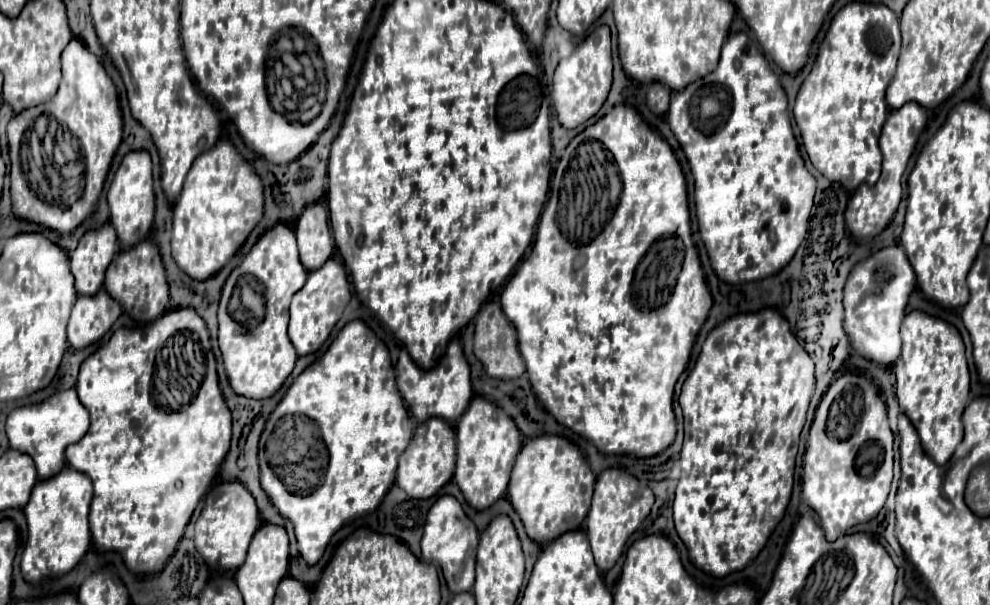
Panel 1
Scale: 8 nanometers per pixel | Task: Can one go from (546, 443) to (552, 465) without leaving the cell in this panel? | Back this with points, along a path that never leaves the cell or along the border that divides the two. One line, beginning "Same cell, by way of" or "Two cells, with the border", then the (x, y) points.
Same cell, by way of (551, 453)

